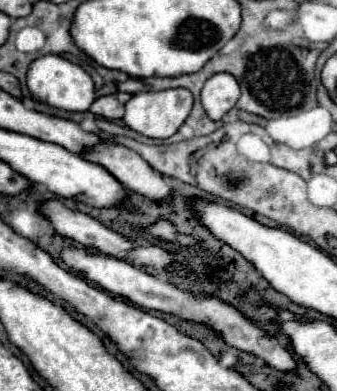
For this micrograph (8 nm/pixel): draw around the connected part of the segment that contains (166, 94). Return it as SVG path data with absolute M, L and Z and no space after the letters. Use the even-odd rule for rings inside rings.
M176 88L176 90L150 90L150 92L138 92L132 94L132 98L126 102L126 114L124 114L124 124L148 138L170 138L178 128L184 124L192 110L192 94L186 88Z

